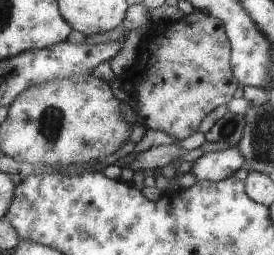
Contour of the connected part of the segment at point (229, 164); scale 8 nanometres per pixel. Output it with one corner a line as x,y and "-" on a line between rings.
236,147
227,148
219,152
203,154
191,162
190,174
196,181
221,181
231,177
240,168
244,167
244,156

